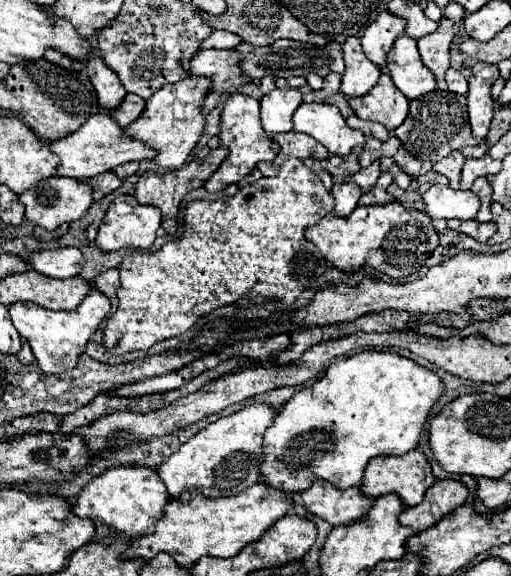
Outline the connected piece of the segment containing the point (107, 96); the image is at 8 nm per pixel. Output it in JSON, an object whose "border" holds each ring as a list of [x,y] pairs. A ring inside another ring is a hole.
{"border":[[[93,56],[87,60],[87,74],[95,86],[95,92],[97,92],[97,100],[103,108],[107,110],[113,110],[117,108],[123,98],[125,98],[125,88],[123,84],[119,82],[117,74],[105,64],[103,58],[99,56]]]}

